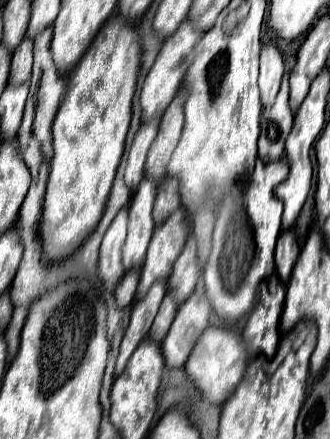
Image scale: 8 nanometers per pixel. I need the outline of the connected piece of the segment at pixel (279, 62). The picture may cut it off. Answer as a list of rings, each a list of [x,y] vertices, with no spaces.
[[[263,45],[261,49],[261,75],[259,75],[259,89],[261,101],[265,107],[271,107],[275,95],[279,93],[281,79],[285,71],[285,57],[279,53],[275,45]]]

